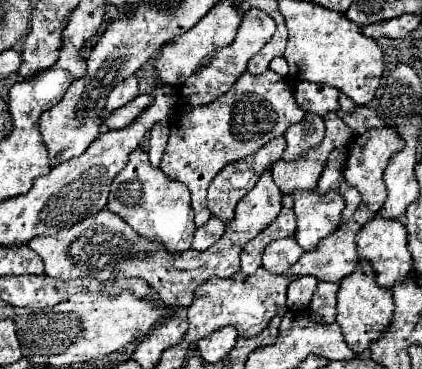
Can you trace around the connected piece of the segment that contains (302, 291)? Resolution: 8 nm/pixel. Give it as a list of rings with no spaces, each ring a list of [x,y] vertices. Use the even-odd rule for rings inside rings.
[[[298,277],[294,279],[290,285],[288,285],[288,309],[292,311],[306,311],[310,301],[312,301],[312,295],[316,291],[316,285],[318,285],[318,279],[316,277]]]

